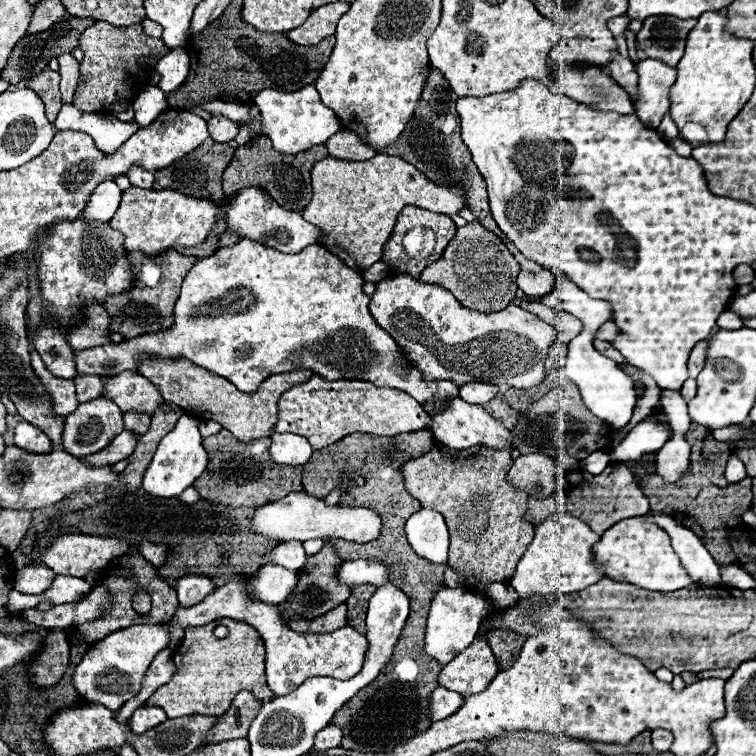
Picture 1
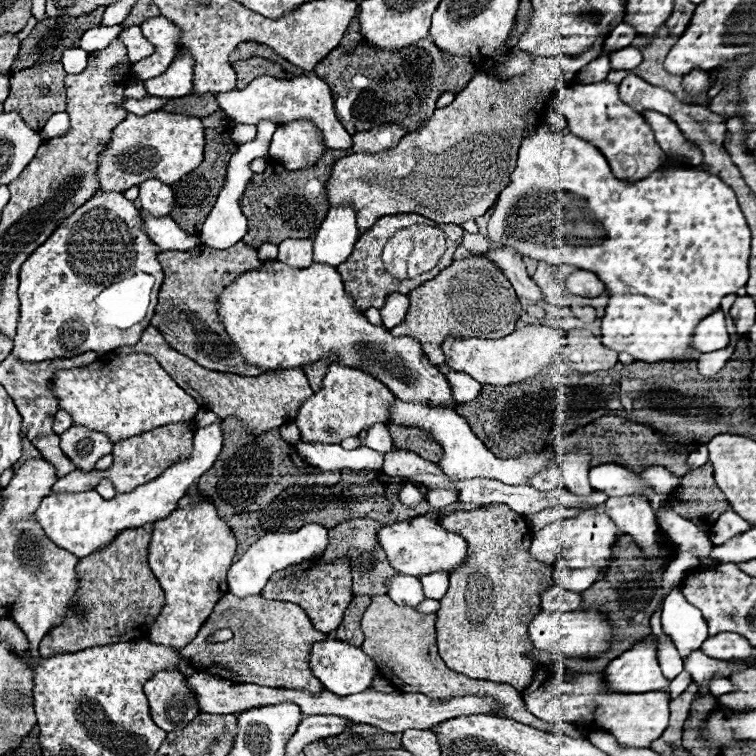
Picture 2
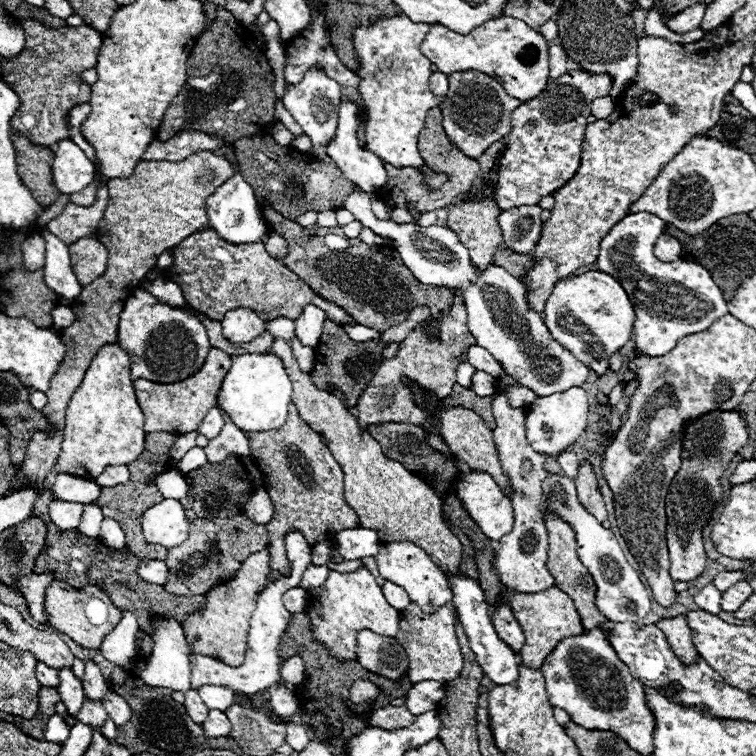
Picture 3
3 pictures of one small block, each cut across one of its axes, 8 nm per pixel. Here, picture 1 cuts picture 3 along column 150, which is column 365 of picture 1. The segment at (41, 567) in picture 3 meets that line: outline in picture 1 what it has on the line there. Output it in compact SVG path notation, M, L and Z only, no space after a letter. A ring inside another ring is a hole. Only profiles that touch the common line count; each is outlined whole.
M354 586L352 594L346 602L348 606L348 626L360 630L360 634L366 632L366 608L368 608L368 600L372 598L372 594L376 592L376 586Z

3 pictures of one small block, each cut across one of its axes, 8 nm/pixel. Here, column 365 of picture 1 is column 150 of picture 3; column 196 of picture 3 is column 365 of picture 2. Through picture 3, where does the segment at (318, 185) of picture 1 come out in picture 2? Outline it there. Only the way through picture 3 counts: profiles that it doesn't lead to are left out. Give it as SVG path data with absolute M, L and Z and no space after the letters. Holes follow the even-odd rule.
M602 38L580 56L530 54L530 70L506 80L496 74L502 62L496 64L496 70L478 70L450 106L434 110L434 116L420 130L406 134L394 148L340 158L328 180L330 206L350 204L356 210L360 234L388 214L416 212L438 224L458 226L484 216L510 184L524 128L538 126L538 114L560 84L568 86L574 74L600 54Z

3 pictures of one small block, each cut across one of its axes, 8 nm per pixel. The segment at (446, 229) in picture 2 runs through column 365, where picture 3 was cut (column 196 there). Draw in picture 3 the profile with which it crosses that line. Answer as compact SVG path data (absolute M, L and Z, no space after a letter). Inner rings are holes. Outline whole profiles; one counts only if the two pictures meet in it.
M214 230L196 232L174 248L174 264L166 270L164 278L176 282L186 298L186 302L210 320L222 322L224 314L234 308L252 308L262 320L274 320L286 316L296 320L304 306L314 304L326 312L328 320L338 322L338 326L354 324L354 318L346 314L340 306L324 302L322 296L314 294L292 270L282 262L274 260L264 244L230 244L218 238Z

